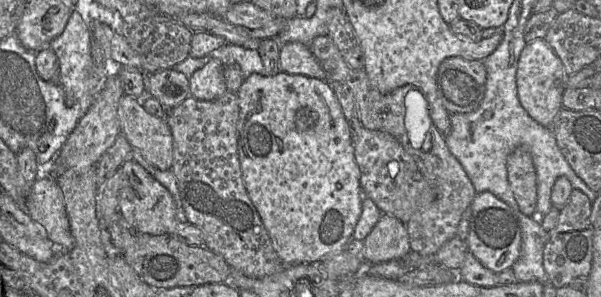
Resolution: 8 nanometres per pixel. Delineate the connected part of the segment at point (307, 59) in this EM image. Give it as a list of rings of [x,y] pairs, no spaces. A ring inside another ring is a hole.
[[[289,42],[281,45],[279,59],[281,72],[326,80],[326,72],[318,60],[308,46],[300,42]]]

